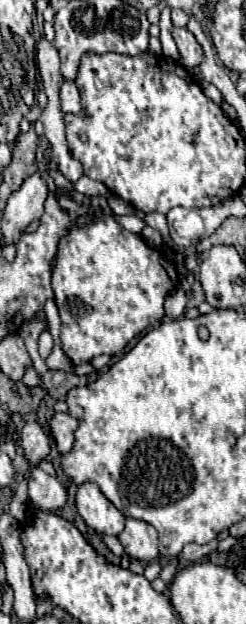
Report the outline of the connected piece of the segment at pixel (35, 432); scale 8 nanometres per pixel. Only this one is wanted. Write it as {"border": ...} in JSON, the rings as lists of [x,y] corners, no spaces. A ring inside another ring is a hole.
{"border":[[[29,422],[23,426],[21,446],[29,462],[41,462],[51,452],[51,438],[39,422]]]}

